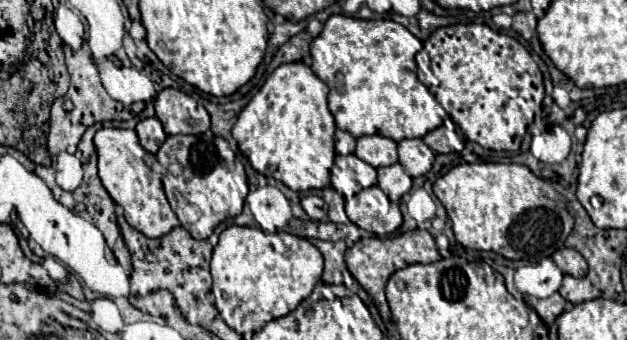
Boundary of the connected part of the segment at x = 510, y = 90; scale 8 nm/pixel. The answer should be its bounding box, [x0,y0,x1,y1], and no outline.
[415,24,544,150]

